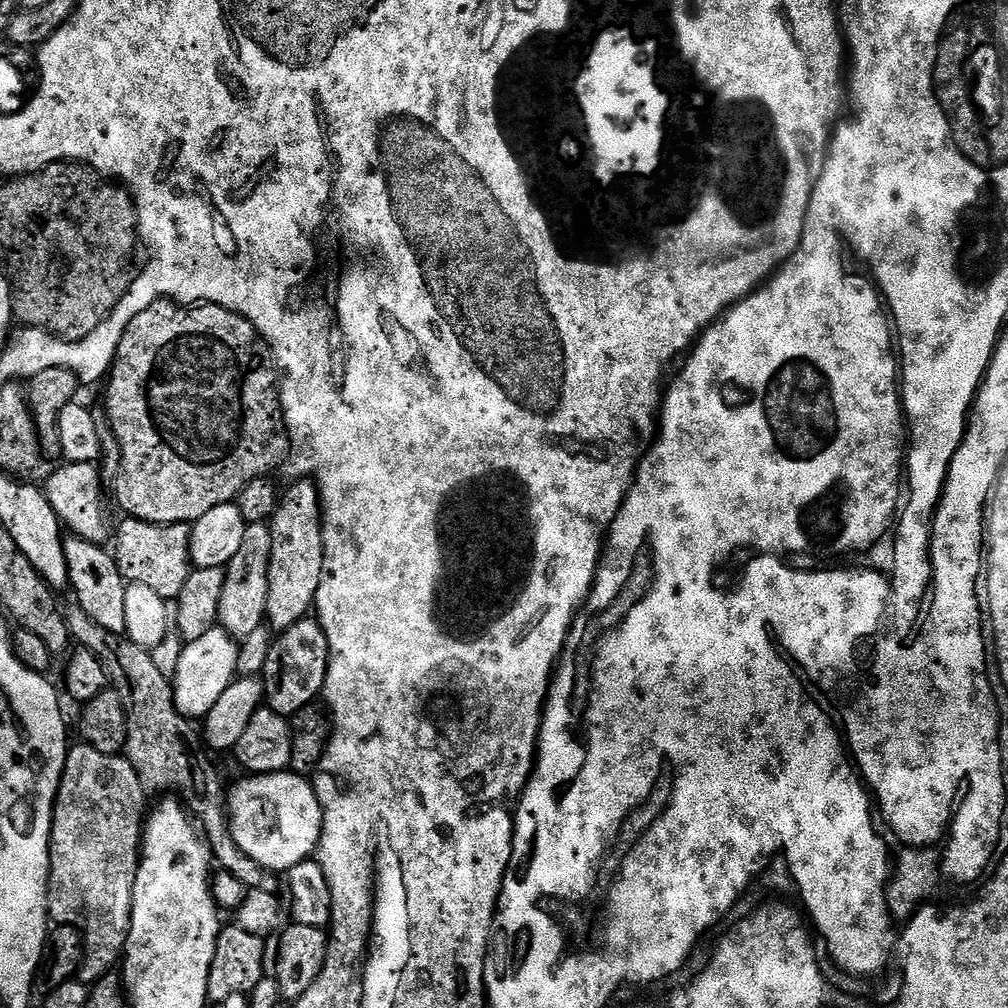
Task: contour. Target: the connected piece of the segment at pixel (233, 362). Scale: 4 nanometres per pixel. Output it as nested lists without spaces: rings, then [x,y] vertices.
[[[159,300],[154,306],[146,306],[120,339],[116,356],[112,359],[112,367],[106,377],[108,384],[108,420],[112,423],[112,432],[120,443],[120,473],[116,476],[116,500],[120,508],[131,519],[150,522],[151,524],[186,524],[191,525],[202,514],[214,510],[214,506],[222,506],[235,501],[246,486],[246,482],[254,482],[254,478],[268,476],[276,463],[287,457],[288,428],[284,424],[284,408],[280,405],[280,389],[278,387],[278,369],[272,359],[272,350],[260,337],[258,330],[246,318],[234,314],[217,304],[198,304],[185,306],[170,300]]]

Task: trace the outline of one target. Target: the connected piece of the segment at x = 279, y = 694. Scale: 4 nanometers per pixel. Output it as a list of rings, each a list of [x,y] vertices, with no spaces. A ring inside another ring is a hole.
[[[305,618],[279,633],[262,673],[263,703],[271,712],[290,718],[323,693],[328,673],[328,639],[319,620]]]

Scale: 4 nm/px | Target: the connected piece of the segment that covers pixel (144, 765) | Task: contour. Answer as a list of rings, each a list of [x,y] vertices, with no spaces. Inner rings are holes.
[[[78,606],[67,609],[66,619],[73,641],[79,647],[89,648],[98,654],[108,671],[111,687],[122,698],[128,723],[123,755],[130,766],[134,766],[134,774],[138,774],[138,782],[142,782],[145,793],[168,791],[164,793],[179,797],[187,811],[194,814],[195,823],[202,829],[204,839],[212,845],[213,861],[219,867],[221,864],[237,885],[245,884],[248,890],[261,888],[267,893],[277,893],[279,877],[267,868],[258,866],[258,862],[244,854],[238,842],[234,842],[232,823],[228,821],[226,784],[224,788],[219,770],[212,765],[211,758],[207,756],[209,753],[202,747],[202,736],[197,725],[195,728],[192,725],[195,723],[176,709],[171,679],[158,670],[151,651],[138,646],[127,635],[98,626],[98,622],[91,620]]]

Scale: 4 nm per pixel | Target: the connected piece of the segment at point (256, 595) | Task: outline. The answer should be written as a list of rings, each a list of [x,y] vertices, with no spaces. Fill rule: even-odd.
[[[267,523],[249,524],[238,554],[234,554],[234,558],[224,568],[224,585],[222,586],[218,624],[237,642],[250,638],[250,634],[254,634],[254,630],[265,627],[268,614],[266,594],[268,593],[271,545],[272,530]]]

